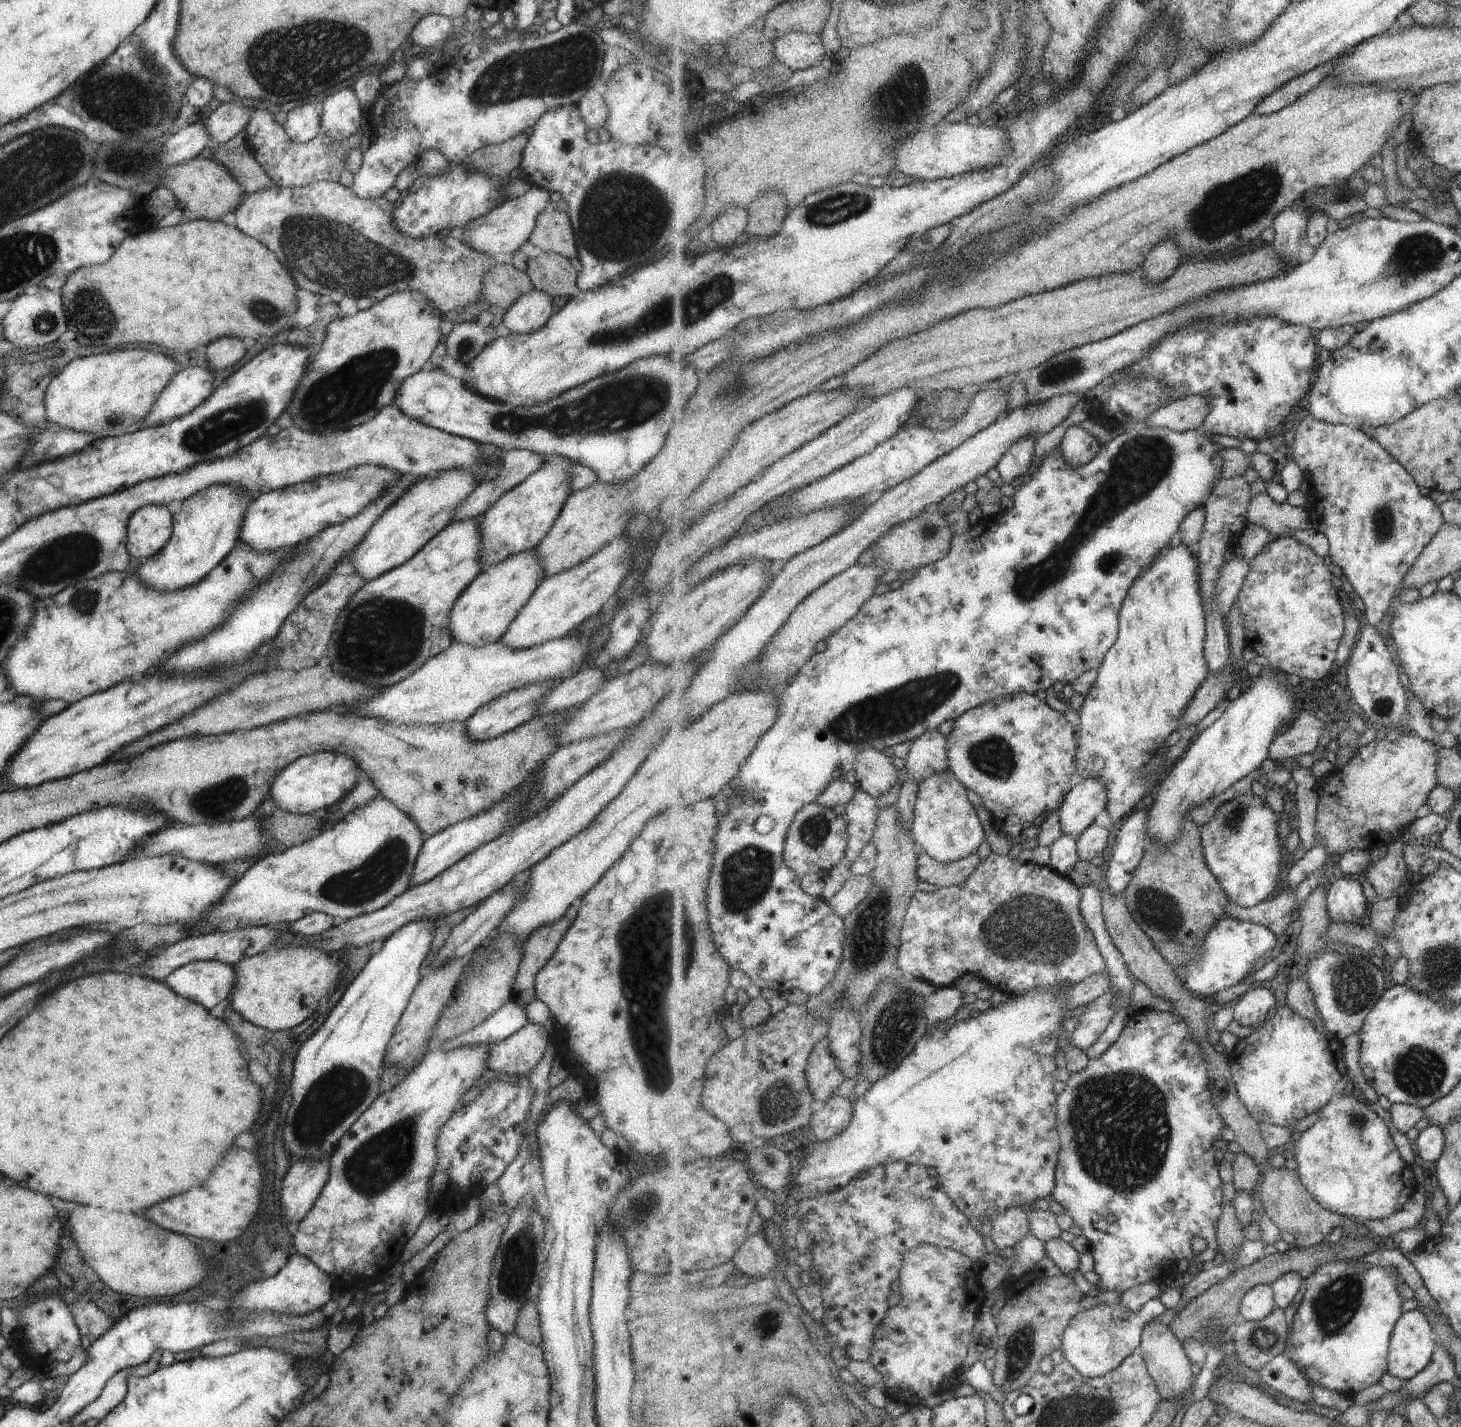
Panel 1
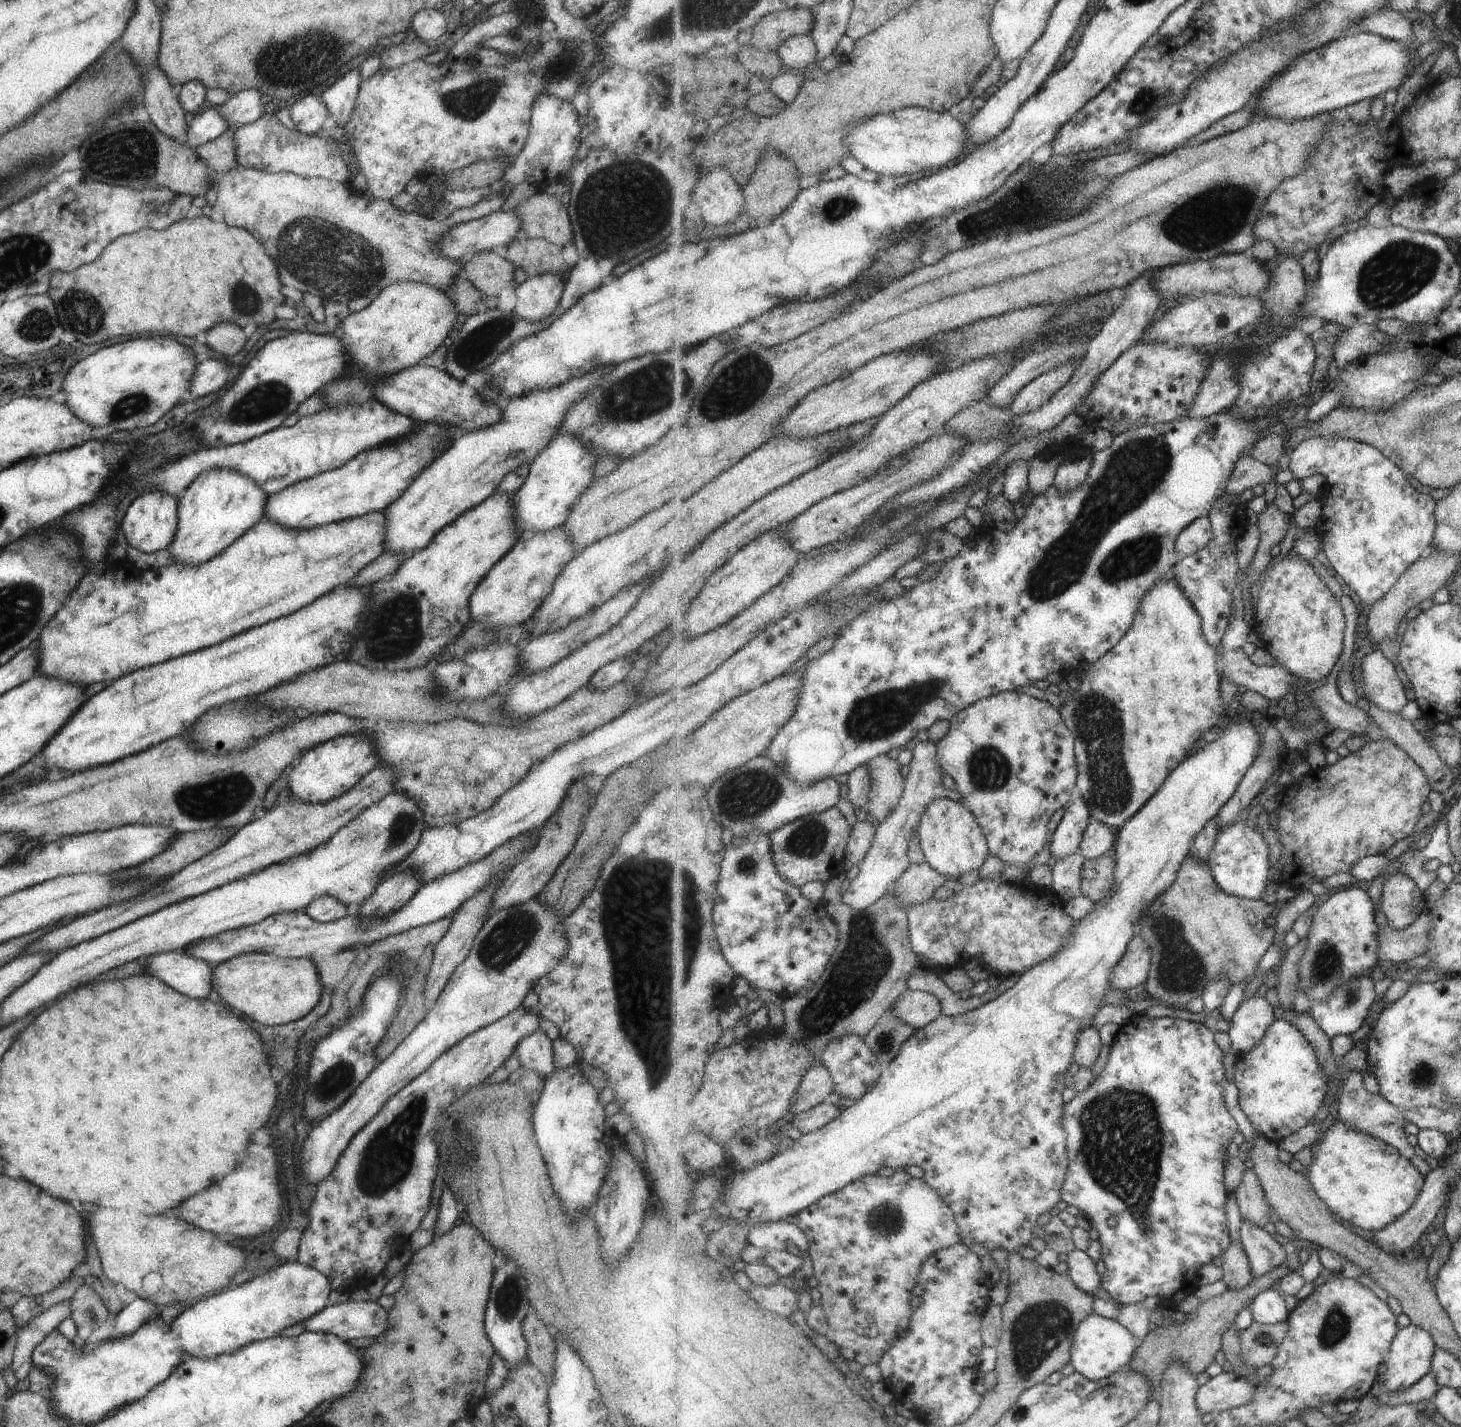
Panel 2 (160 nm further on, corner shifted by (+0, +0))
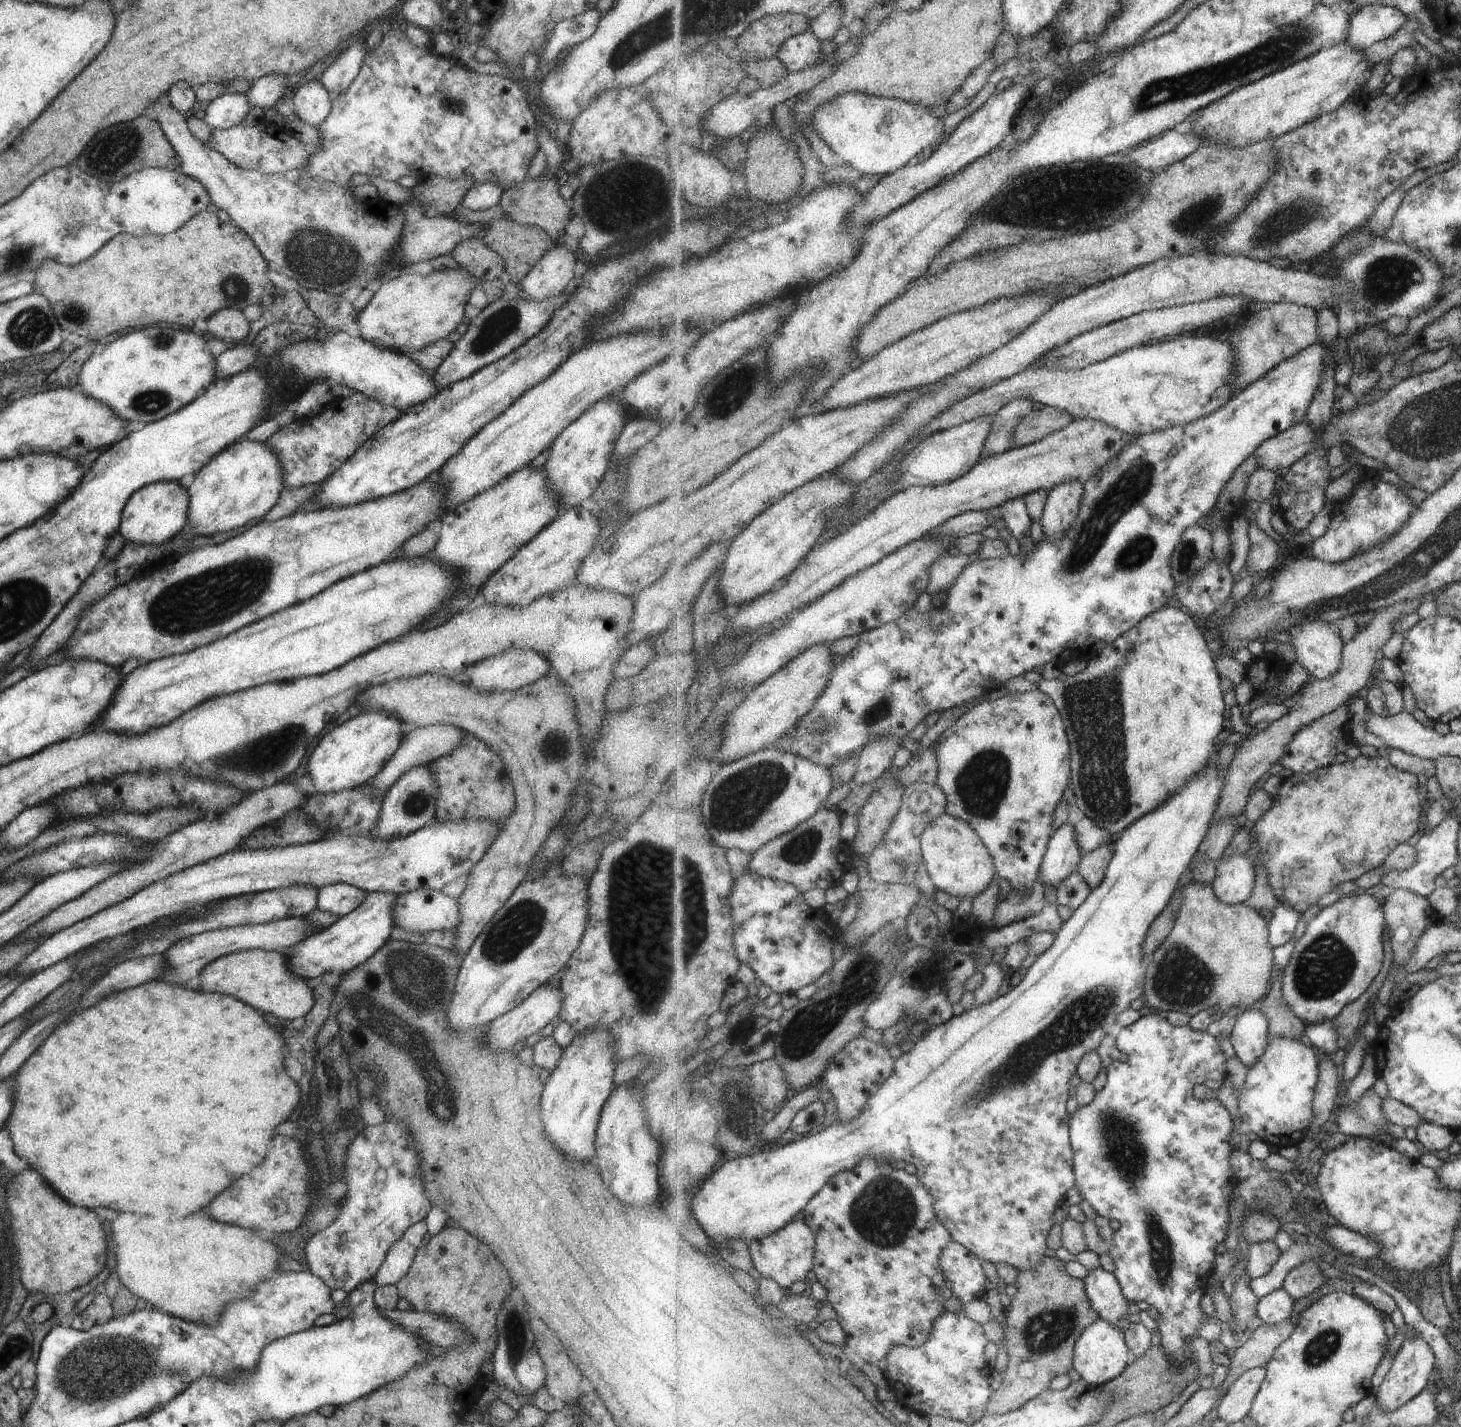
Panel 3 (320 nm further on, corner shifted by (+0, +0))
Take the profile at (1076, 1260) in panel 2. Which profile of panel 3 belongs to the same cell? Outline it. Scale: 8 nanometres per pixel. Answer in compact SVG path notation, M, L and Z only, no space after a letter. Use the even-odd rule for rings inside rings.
M1103 1268L1089 1270L1084 1278L1087 1294L1099 1316L1125 1333L1129 1326L1129 1300L1123 1294L1123 1287L1113 1272Z

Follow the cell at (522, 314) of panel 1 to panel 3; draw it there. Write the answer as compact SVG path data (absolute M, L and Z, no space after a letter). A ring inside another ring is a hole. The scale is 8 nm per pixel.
M555 244L519 280L522 298L542 301L558 295L573 282L574 254L565 246Z

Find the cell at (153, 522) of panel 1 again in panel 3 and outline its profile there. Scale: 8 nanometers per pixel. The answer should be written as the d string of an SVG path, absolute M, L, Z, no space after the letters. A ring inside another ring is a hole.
M155 481L131 493L121 511L120 536L129 543L156 545L177 536L186 524L188 494L179 481Z

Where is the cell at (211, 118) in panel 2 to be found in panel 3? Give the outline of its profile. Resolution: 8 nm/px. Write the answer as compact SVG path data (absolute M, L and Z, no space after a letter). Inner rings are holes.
M223 93L205 108L202 121L211 129L226 129L252 117L245 93Z

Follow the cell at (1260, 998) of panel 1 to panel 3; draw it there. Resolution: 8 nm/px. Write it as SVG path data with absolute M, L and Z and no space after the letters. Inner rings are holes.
M1251 1009L1237 1016L1229 1036L1240 1062L1253 1068L1270 1045L1270 1020L1259 1009Z

